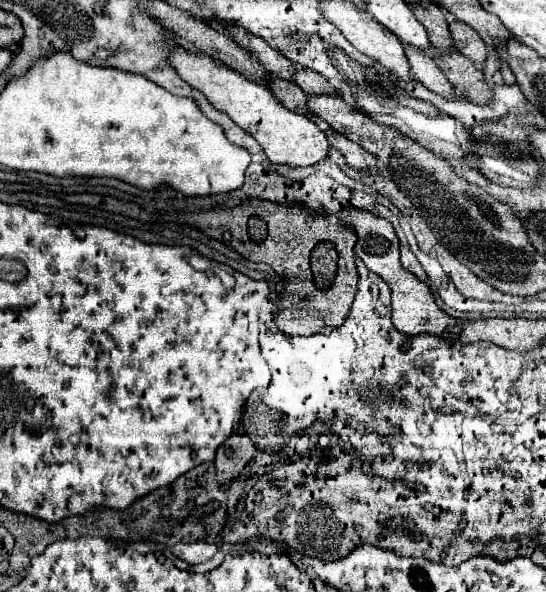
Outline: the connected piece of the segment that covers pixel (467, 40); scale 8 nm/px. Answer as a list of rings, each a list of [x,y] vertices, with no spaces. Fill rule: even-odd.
[[[459,20],[449,22],[449,26],[451,26],[451,40],[455,42],[455,48],[461,54],[465,54],[467,58],[471,58],[477,68],[483,68],[485,56],[487,56],[487,46],[479,38],[479,34],[475,34],[475,30],[471,26],[467,26],[465,22],[459,22]]]

